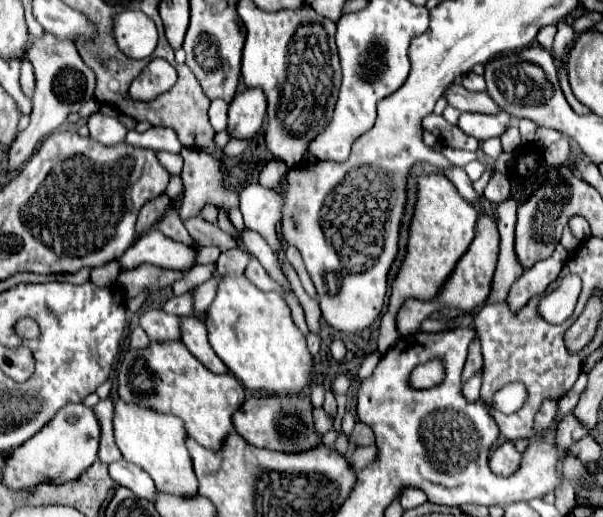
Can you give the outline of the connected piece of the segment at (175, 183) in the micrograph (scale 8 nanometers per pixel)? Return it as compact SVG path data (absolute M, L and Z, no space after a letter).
M179 175L171 176L171 179L169 181L169 186L172 191L168 191L168 186L167 186L164 194L168 196L170 199L175 199L183 193L184 185Z

